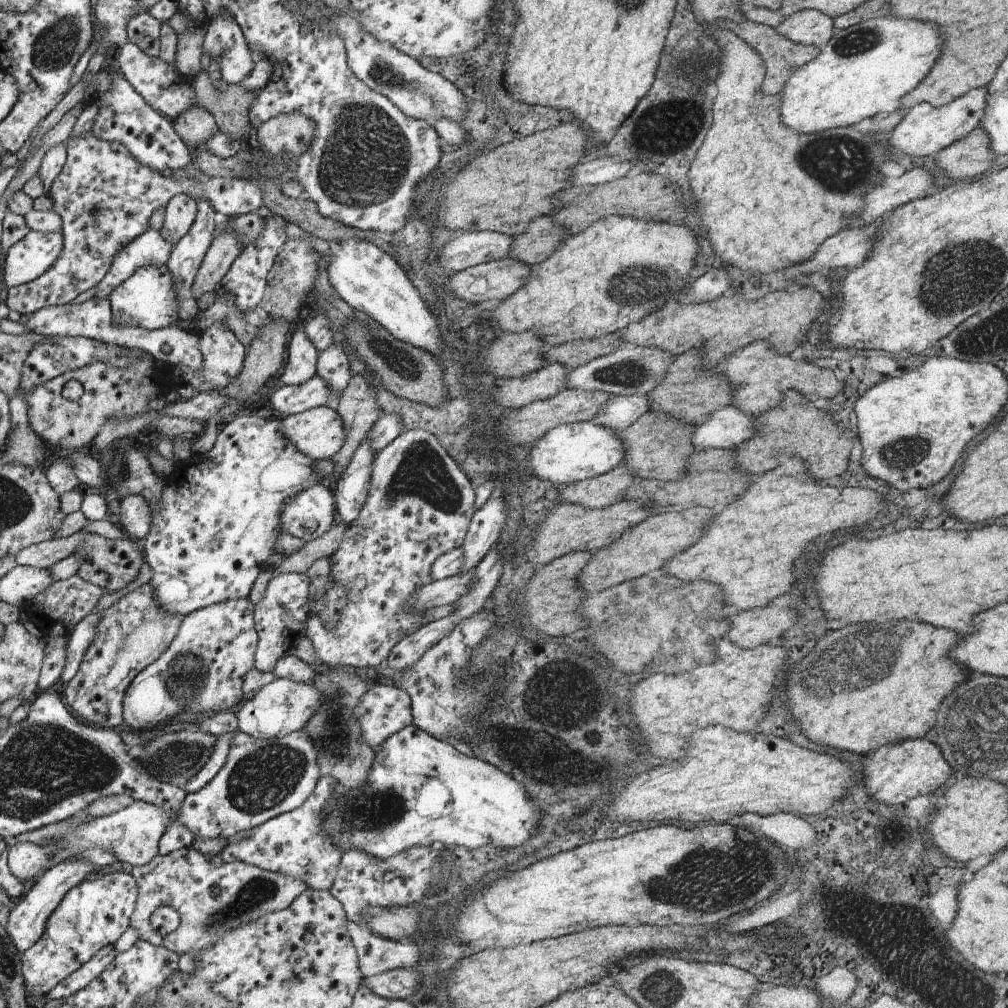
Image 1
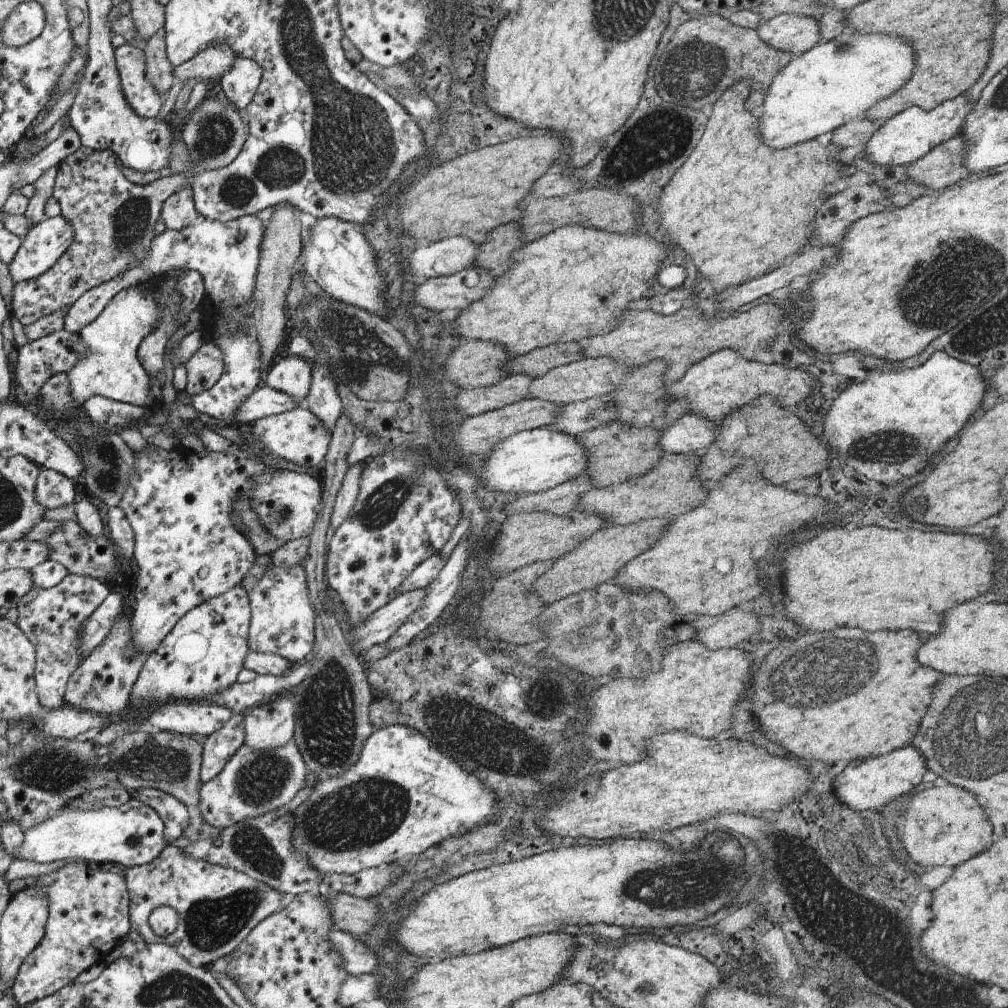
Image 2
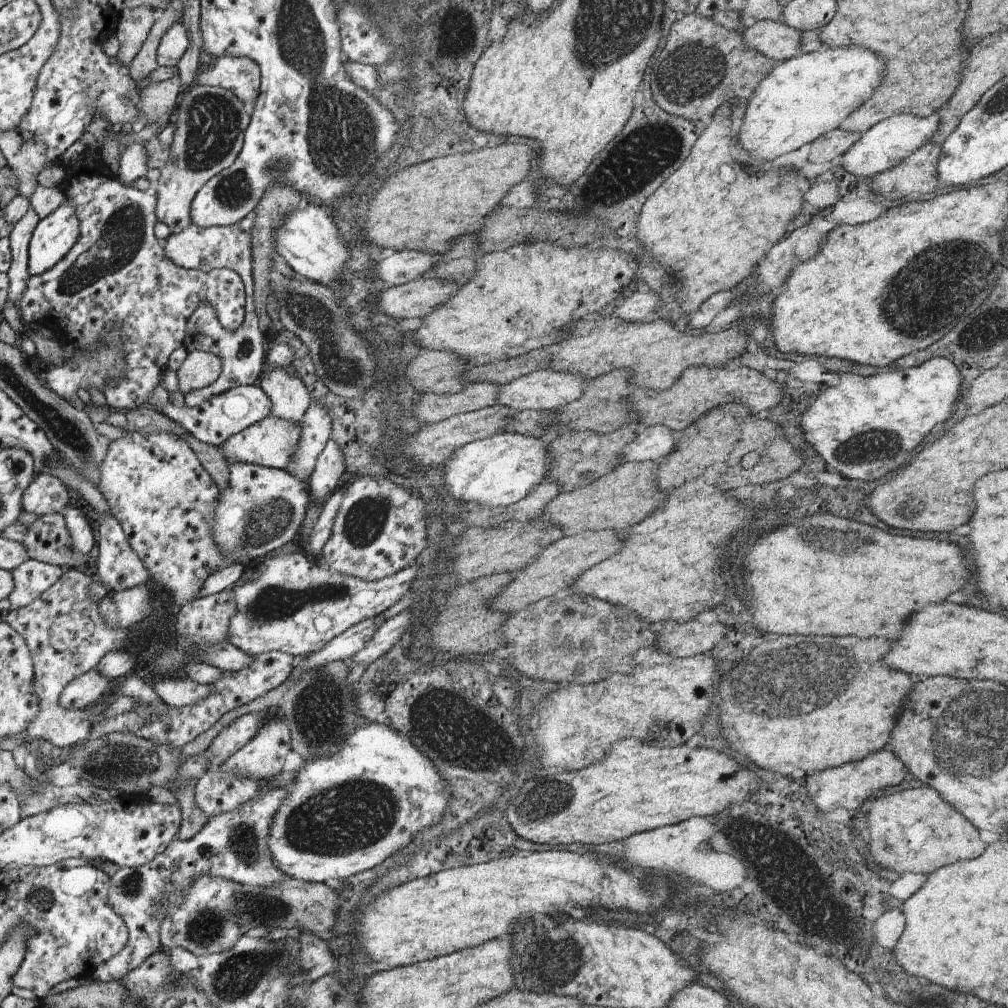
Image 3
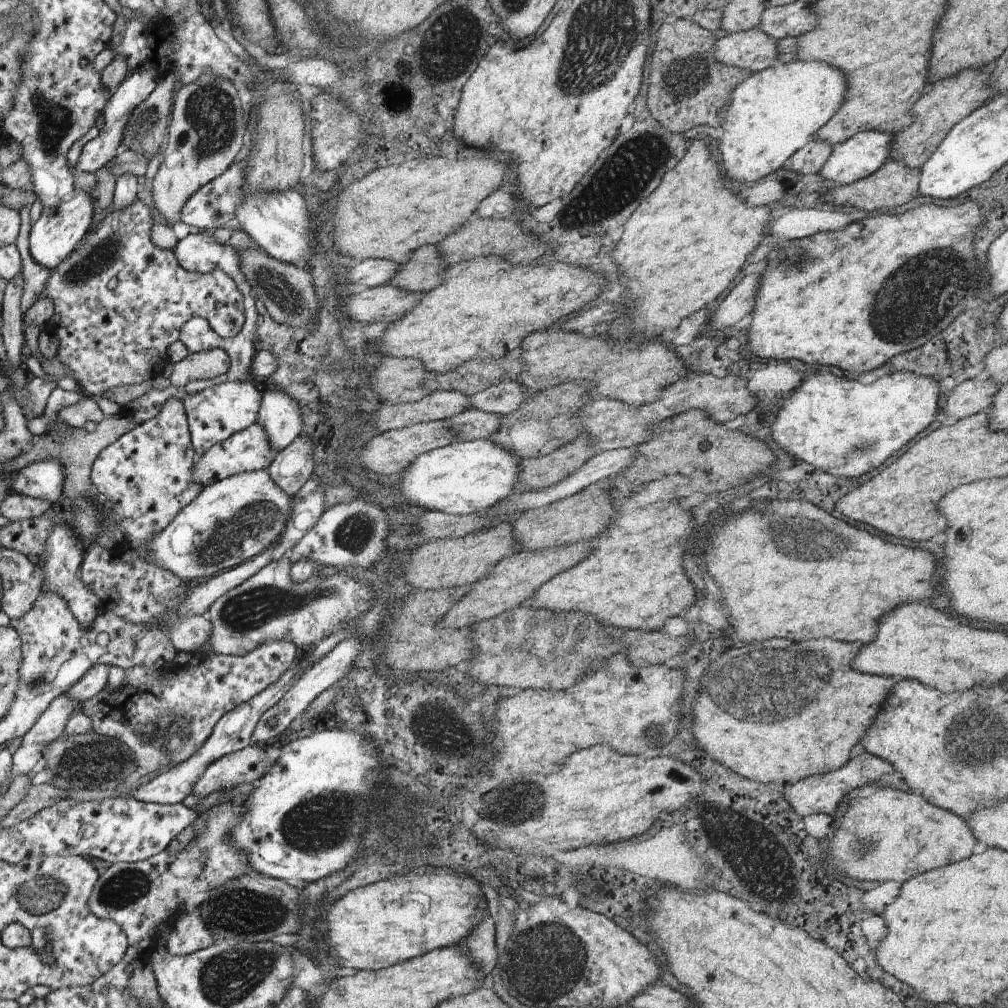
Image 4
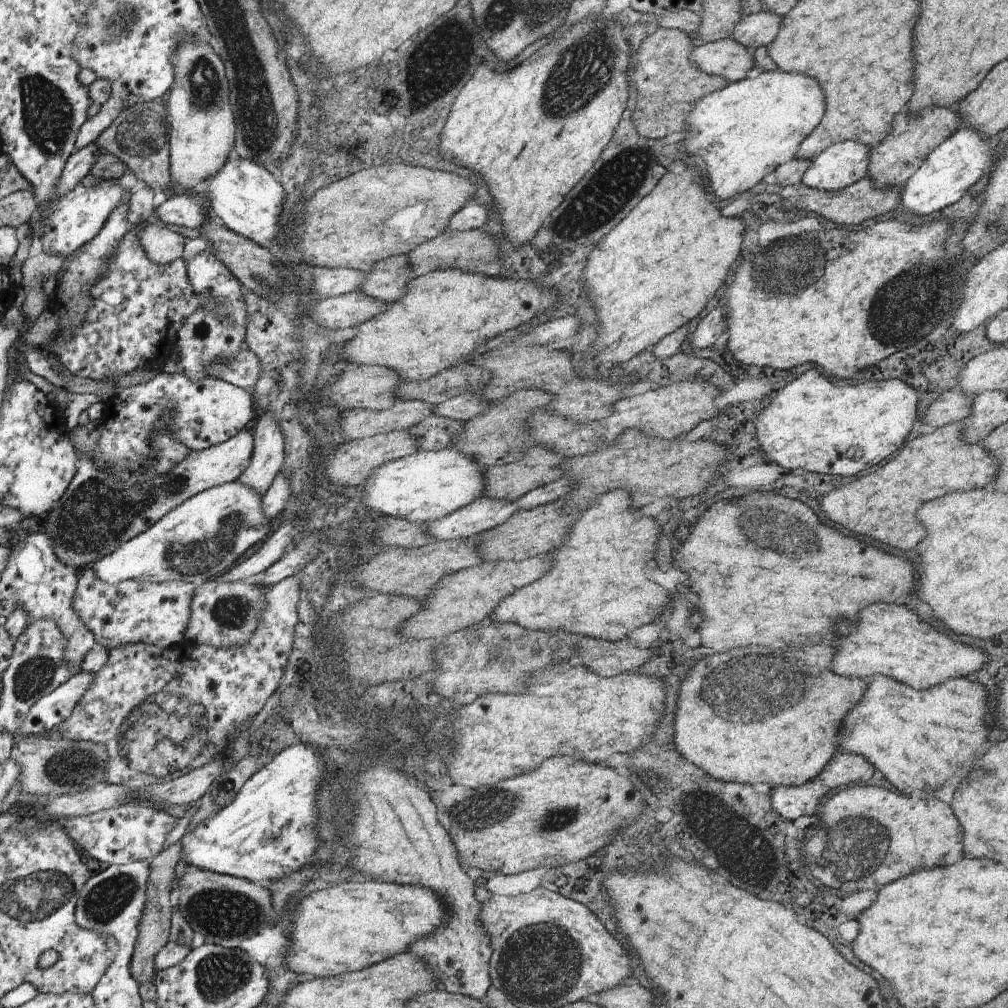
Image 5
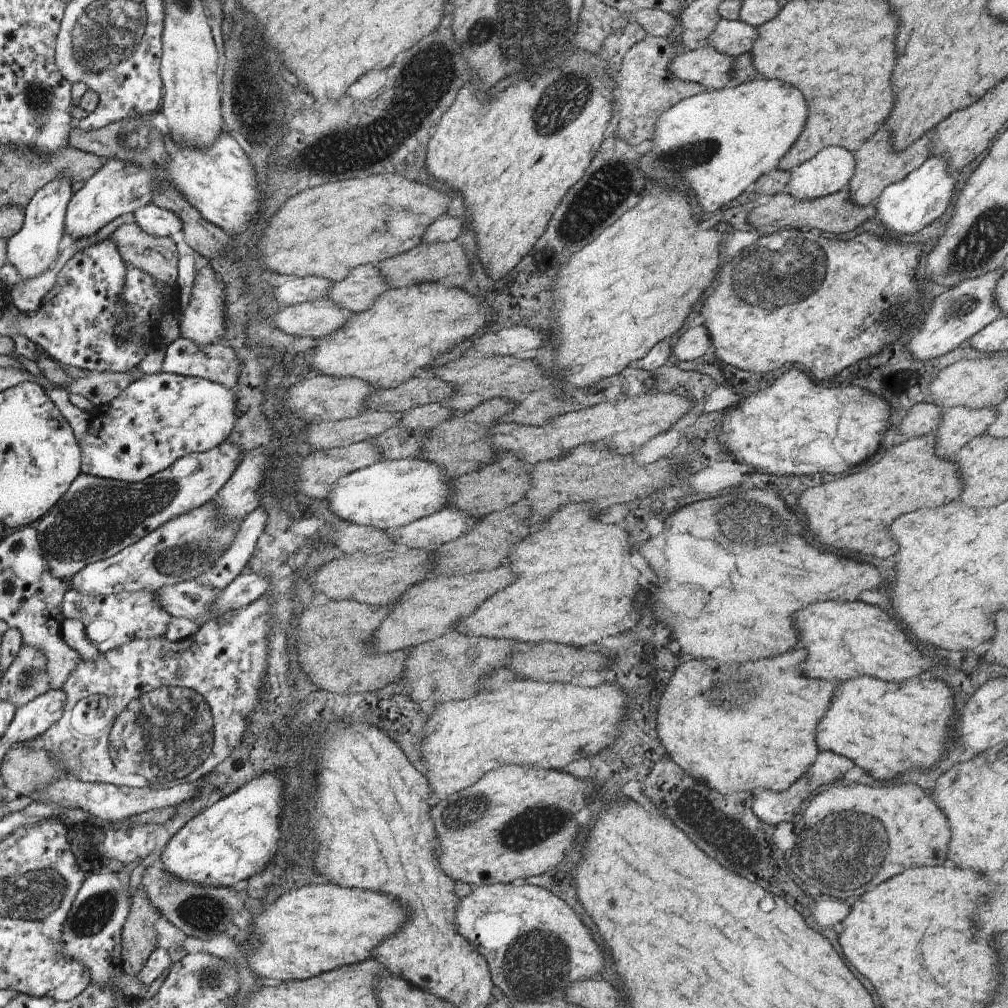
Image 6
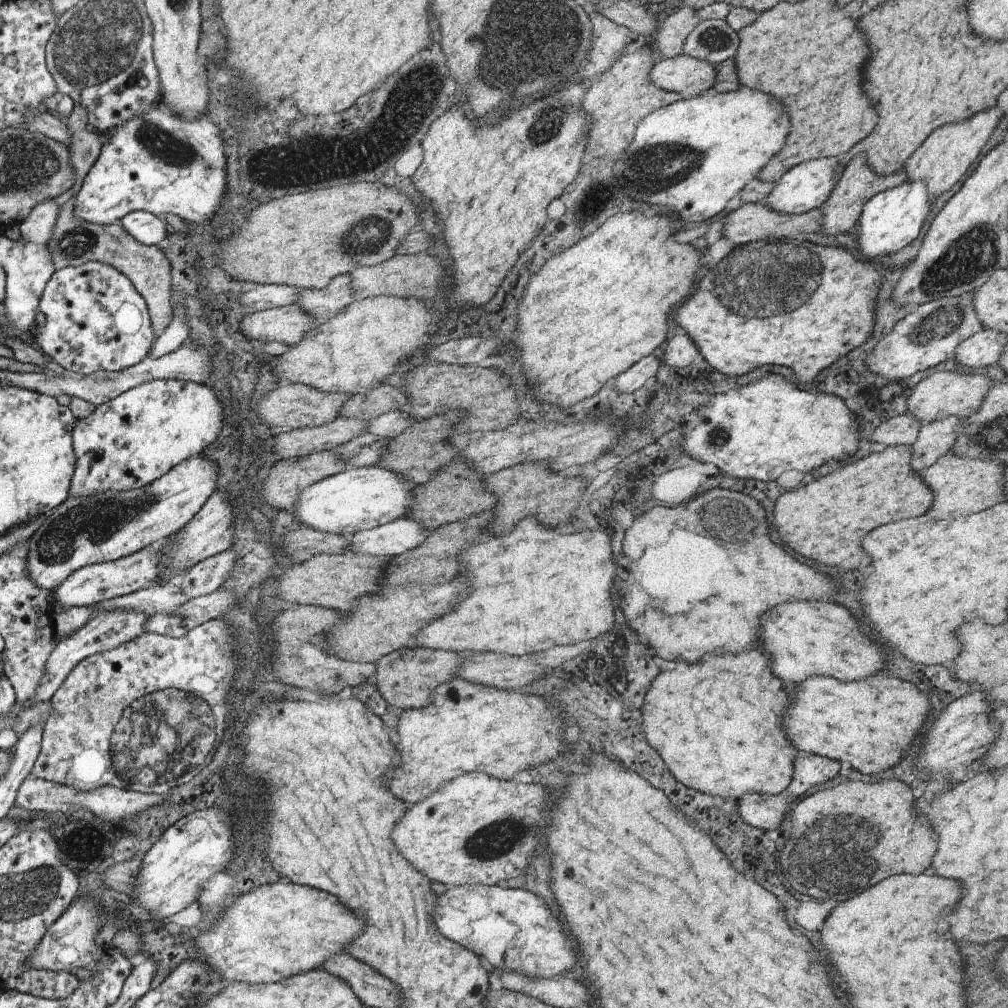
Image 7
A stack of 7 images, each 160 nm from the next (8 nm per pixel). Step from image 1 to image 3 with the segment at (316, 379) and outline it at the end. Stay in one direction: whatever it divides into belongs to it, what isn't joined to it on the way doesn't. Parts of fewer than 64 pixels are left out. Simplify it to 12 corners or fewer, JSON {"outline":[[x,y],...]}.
{"outline":[[260,386],[195,406],[162,407],[192,436],[221,448],[272,414]]}

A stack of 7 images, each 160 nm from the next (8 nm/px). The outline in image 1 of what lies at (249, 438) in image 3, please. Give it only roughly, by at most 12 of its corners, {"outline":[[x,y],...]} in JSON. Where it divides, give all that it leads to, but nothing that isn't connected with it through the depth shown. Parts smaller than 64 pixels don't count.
{"outline":[[330,406],[281,416],[282,434],[309,458],[345,446],[344,420]]}

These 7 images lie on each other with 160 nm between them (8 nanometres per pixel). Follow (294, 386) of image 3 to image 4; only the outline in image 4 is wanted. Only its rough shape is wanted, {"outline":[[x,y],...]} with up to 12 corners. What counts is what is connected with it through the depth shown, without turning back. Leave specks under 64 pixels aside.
{"outline":[[266,390],[257,423],[280,454],[301,434],[298,402]]}

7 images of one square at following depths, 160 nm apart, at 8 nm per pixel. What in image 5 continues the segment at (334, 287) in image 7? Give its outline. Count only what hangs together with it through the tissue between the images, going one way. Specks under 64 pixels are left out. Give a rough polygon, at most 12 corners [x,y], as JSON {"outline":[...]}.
{"outline":[[395,255],[358,292],[390,304],[408,292],[412,266]]}

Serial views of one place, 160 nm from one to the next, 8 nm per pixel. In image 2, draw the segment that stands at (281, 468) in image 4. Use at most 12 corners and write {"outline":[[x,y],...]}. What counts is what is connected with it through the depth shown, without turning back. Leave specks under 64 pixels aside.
{"outline":[[313,363],[304,406],[332,430],[344,412],[328,366]]}

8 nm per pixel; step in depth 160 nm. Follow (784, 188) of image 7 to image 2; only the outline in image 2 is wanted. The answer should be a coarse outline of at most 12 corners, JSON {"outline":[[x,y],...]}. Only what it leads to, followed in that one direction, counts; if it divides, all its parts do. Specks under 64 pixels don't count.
{"outline":[[965,93],[904,109],[866,145],[882,166],[909,166],[962,134]]}

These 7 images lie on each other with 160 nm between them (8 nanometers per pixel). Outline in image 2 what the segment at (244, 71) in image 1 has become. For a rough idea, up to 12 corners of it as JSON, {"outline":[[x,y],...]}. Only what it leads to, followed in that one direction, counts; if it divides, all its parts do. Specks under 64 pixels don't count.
{"outline":[[224,41],[173,68],[176,81],[222,78],[238,58]]}

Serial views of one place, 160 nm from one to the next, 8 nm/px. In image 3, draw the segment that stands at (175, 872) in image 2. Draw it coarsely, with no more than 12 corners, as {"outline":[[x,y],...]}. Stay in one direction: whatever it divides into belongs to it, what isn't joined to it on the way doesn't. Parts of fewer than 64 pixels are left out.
{"outline":[[198,877],[165,902],[162,948],[198,956],[230,950],[244,934],[244,890]]}

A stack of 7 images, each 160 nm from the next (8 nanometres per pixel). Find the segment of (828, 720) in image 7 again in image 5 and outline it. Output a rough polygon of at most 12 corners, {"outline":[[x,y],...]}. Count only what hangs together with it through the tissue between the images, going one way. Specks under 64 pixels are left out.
{"outline":[[881,675],[839,742],[904,795],[970,776],[994,726],[980,682]]}

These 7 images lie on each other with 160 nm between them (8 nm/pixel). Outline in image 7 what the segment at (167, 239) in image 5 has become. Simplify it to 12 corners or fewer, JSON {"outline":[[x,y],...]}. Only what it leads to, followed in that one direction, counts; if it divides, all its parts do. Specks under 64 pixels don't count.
{"outline":[[61,206],[49,243],[57,270],[102,262],[144,298],[154,330],[172,323],[171,267],[158,245],[118,221]]}

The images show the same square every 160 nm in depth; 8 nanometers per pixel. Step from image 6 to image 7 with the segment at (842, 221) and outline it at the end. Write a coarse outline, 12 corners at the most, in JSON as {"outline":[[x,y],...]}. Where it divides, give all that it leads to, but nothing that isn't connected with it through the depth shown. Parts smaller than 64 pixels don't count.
{"outline":[[747,203],[722,220],[735,247],[822,232],[822,209],[778,214]]}

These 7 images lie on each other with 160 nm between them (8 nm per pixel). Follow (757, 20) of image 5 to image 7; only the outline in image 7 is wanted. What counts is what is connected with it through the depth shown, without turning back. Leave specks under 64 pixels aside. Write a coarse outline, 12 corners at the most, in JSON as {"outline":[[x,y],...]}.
{"outline":[[704,20],[682,54],[713,66],[736,55],[740,38],[725,20]]}

